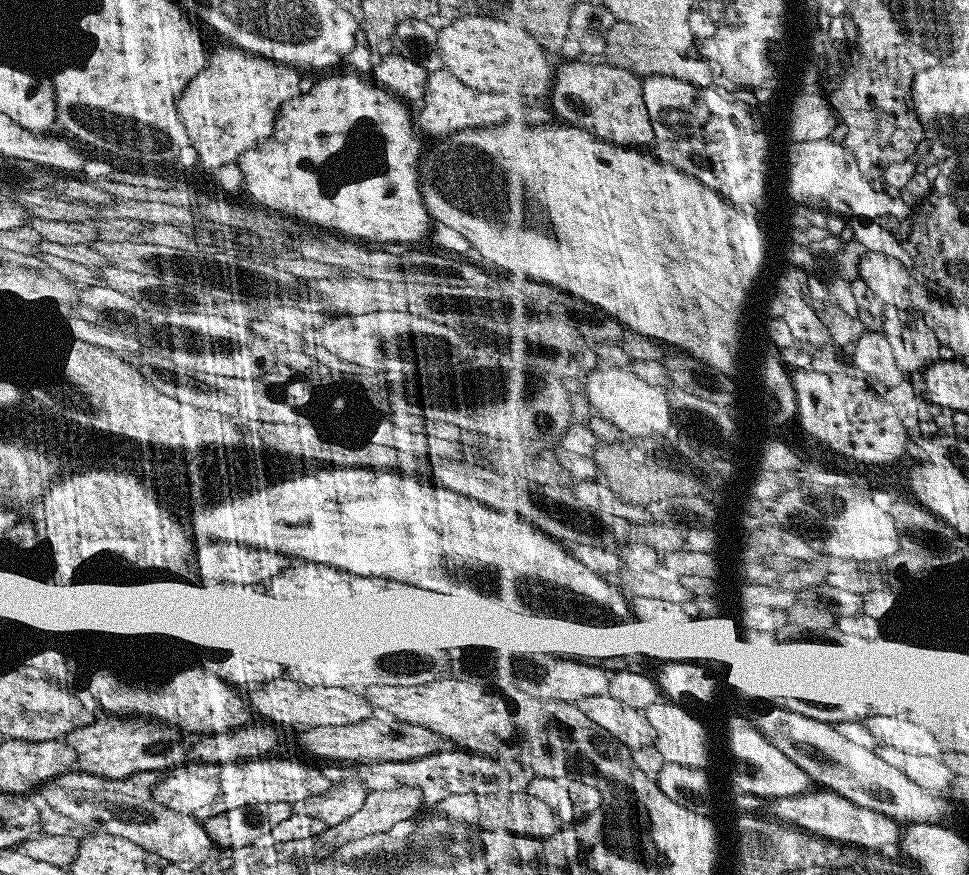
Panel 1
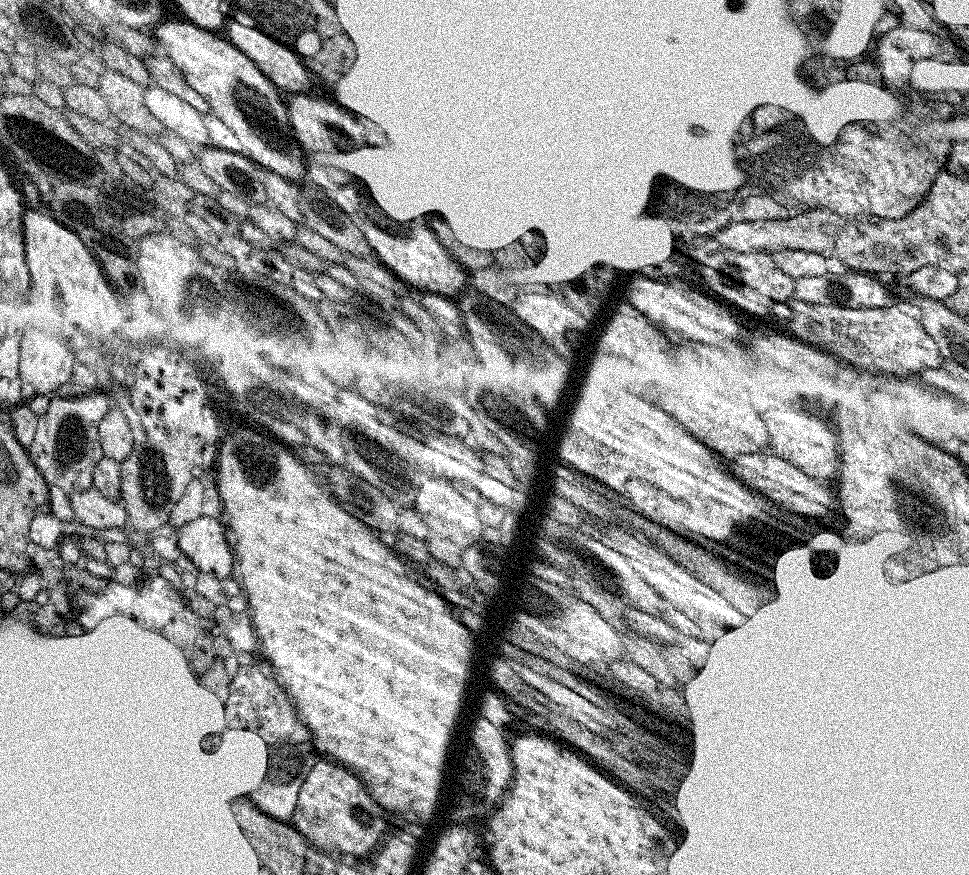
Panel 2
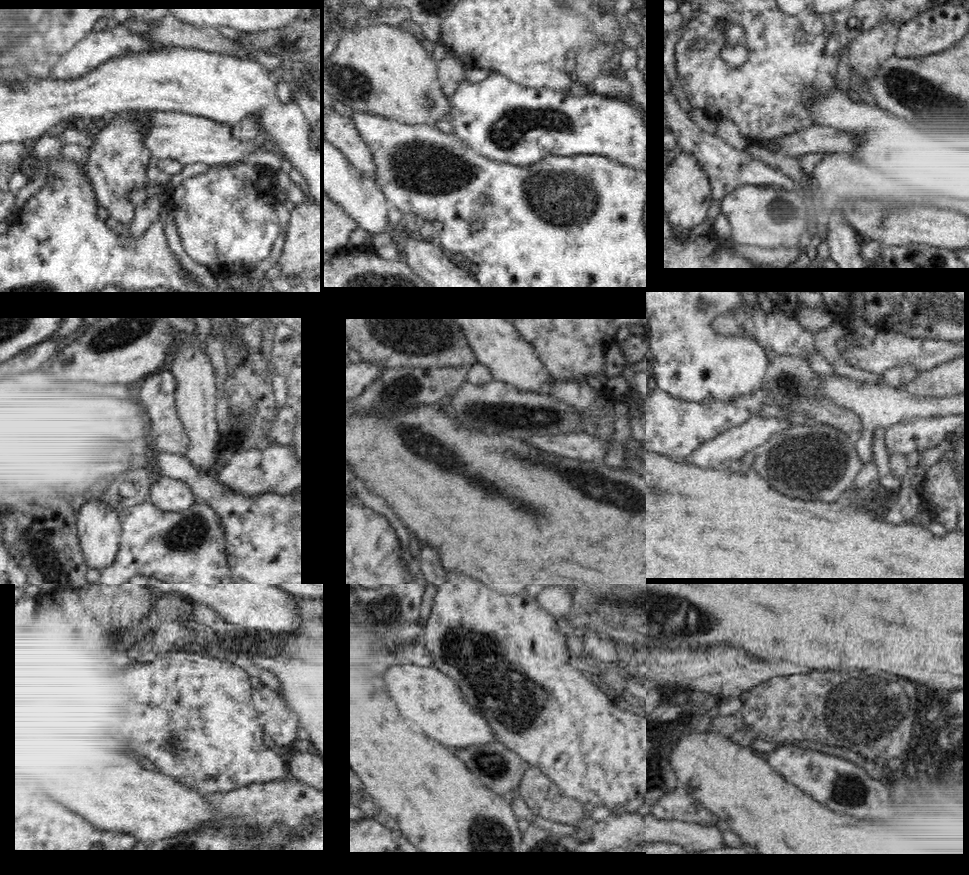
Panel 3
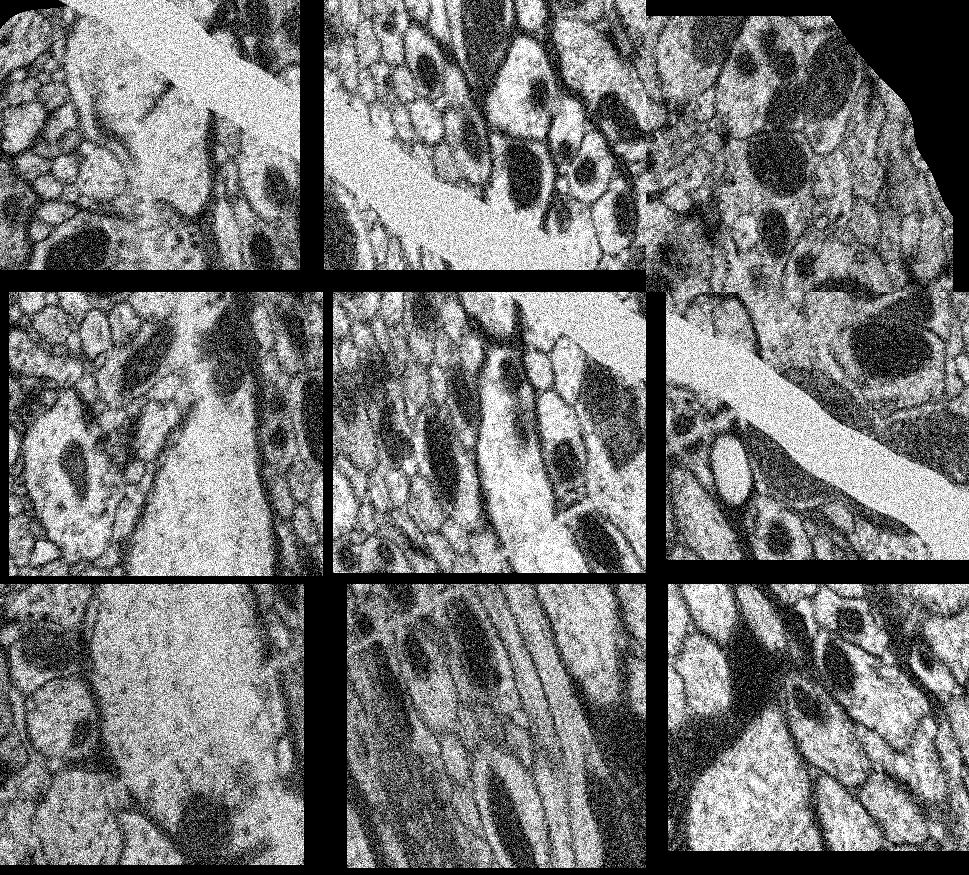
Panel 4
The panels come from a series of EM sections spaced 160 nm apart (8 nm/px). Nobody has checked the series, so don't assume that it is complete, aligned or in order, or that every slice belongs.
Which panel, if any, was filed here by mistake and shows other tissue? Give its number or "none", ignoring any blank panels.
3

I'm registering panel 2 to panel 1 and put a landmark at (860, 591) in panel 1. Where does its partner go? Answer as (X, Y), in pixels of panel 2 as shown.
(212, 228)

